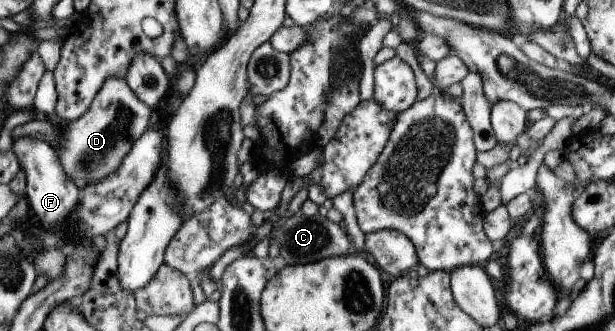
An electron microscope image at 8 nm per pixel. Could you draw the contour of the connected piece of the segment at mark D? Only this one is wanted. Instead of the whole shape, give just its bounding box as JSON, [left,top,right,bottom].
[54,79,152,192]

